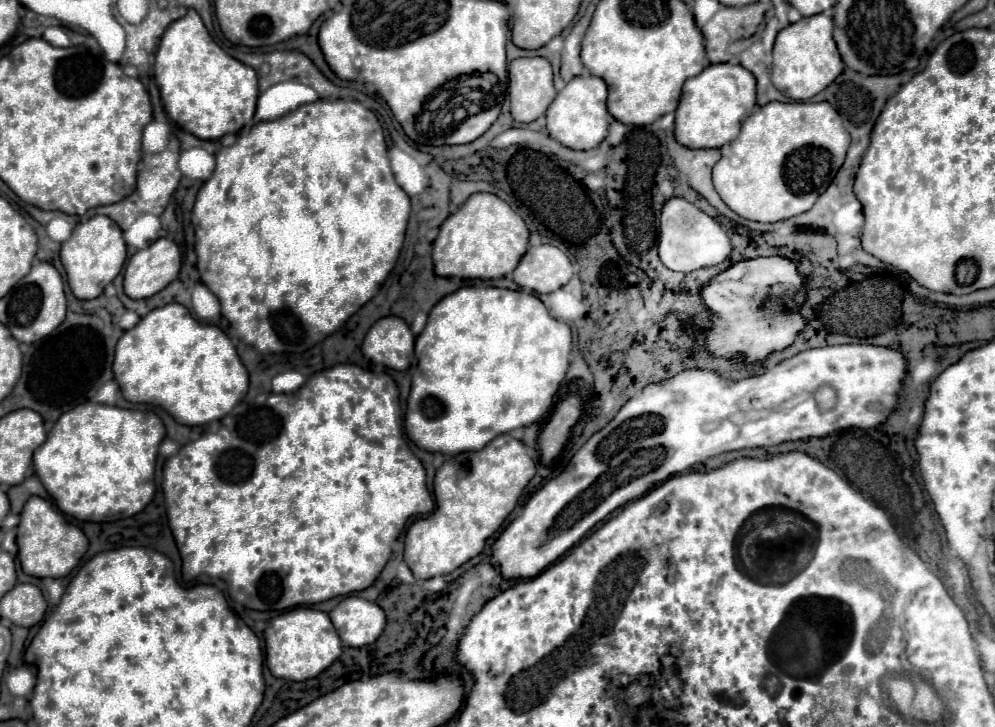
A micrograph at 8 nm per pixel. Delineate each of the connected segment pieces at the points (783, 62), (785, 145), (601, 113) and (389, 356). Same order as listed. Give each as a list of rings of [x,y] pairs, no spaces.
[[[816,14],[802,18],[796,24],[786,26],[778,32],[774,42],[774,62],[772,62],[772,84],[792,100],[808,100],[822,92],[836,76],[844,70],[844,62],[838,54],[836,42],[832,40],[832,18],[826,14]]]
[[[770,102],[766,106],[762,106],[760,110],[756,110],[754,114],[750,114],[740,130],[740,136],[730,144],[730,154],[724,154],[720,158],[720,162],[716,164],[716,168],[712,170],[712,180],[714,180],[714,188],[720,194],[720,198],[724,200],[724,204],[728,208],[732,208],[738,216],[746,218],[746,220],[754,220],[754,222],[778,222],[778,220],[786,220],[792,216],[798,216],[806,210],[810,210],[816,202],[816,198],[828,188],[828,184],[832,182],[832,178],[836,176],[838,168],[842,166],[844,158],[846,158],[846,150],[850,146],[850,136],[846,132],[846,128],[842,126],[840,114],[828,104],[828,102]]]
[[[576,76],[572,78],[554,98],[554,102],[548,106],[546,112],[546,126],[548,134],[558,140],[562,146],[568,146],[572,150],[592,150],[596,148],[608,134],[608,110],[606,110],[606,82],[598,76]]]
[[[388,316],[368,330],[362,352],[374,364],[390,370],[408,370],[414,356],[414,334],[404,320]]]

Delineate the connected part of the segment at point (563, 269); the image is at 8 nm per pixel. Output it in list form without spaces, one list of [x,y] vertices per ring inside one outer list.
[[[550,244],[532,246],[522,256],[518,268],[514,270],[514,282],[524,290],[554,292],[568,284],[572,278],[572,264],[568,256]]]

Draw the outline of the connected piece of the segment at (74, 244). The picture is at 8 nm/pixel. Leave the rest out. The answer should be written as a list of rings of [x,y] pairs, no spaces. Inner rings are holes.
[[[92,216],[90,220],[80,222],[72,236],[62,244],[60,260],[72,294],[80,300],[92,300],[100,296],[102,290],[120,274],[126,262],[126,242],[122,238],[122,230],[108,216]]]

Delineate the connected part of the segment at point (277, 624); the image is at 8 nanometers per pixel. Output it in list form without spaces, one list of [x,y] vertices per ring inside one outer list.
[[[292,608],[288,612],[274,616],[274,620],[270,620],[264,630],[264,642],[266,666],[272,672],[272,676],[294,682],[316,678],[342,654],[342,642],[336,636],[336,630],[332,628],[328,614],[314,608]]]

